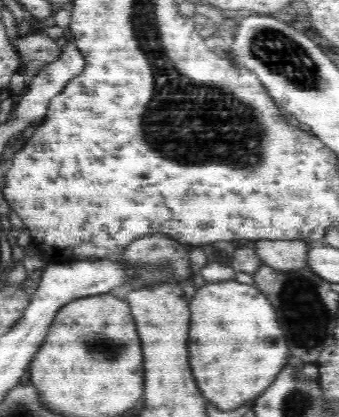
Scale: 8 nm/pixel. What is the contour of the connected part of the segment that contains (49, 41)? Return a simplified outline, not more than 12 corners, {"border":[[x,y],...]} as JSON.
{"border":[[41,30],[20,38],[24,64],[53,63],[63,47]]}

